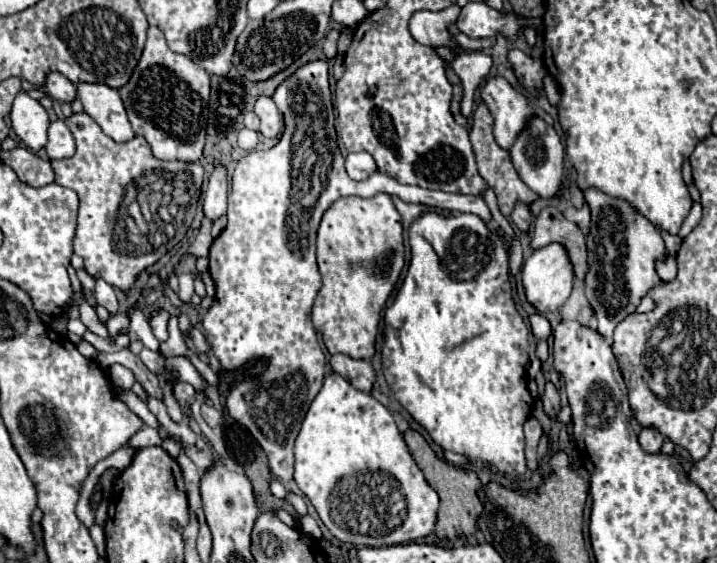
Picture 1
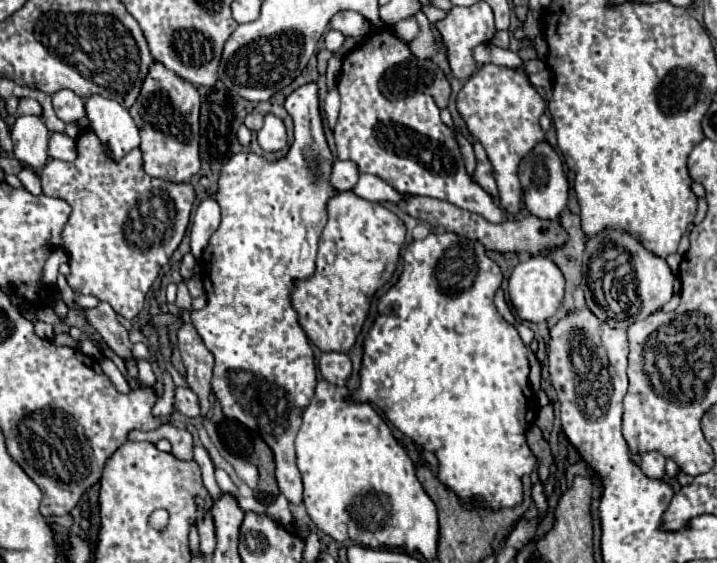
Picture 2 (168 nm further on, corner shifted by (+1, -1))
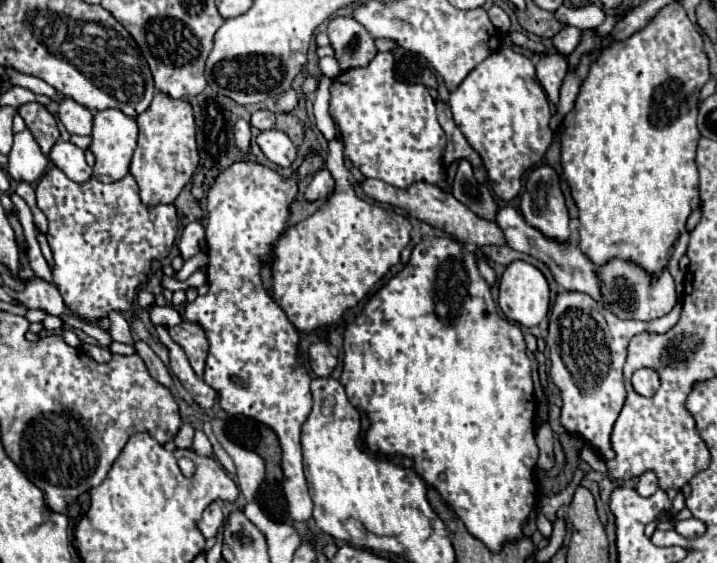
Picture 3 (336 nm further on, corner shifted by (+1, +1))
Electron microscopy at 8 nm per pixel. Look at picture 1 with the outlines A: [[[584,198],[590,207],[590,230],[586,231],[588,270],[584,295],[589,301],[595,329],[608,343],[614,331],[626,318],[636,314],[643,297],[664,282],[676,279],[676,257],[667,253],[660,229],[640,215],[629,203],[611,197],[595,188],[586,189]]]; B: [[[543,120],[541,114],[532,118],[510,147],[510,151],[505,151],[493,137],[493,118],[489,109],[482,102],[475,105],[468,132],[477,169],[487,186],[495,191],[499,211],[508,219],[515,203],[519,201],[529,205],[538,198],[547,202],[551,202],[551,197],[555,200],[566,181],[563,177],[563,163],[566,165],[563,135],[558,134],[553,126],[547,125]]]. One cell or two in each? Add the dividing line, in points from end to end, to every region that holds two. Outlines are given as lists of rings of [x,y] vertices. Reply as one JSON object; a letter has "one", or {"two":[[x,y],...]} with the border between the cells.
{"A":{"two":[[667,253],[655,264],[655,270],[664,281]]},"B":{"two":[[508,151],[514,171],[538,197]]}}

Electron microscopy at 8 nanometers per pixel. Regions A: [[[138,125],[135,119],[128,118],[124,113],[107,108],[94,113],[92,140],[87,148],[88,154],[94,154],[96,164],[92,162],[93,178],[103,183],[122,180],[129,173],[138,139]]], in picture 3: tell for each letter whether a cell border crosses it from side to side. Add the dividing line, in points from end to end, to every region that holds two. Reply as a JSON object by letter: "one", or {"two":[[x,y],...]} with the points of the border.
{"A":"one"}

